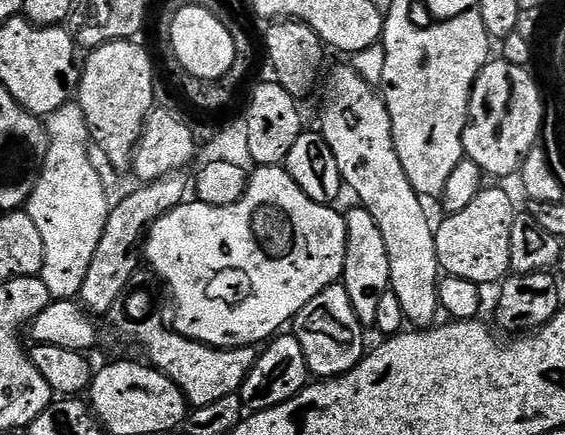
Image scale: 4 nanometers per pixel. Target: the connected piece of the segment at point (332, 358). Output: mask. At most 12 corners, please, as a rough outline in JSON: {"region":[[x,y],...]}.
{"region":[[343,282],[306,301],[290,331],[309,372],[335,379],[366,354]]}

